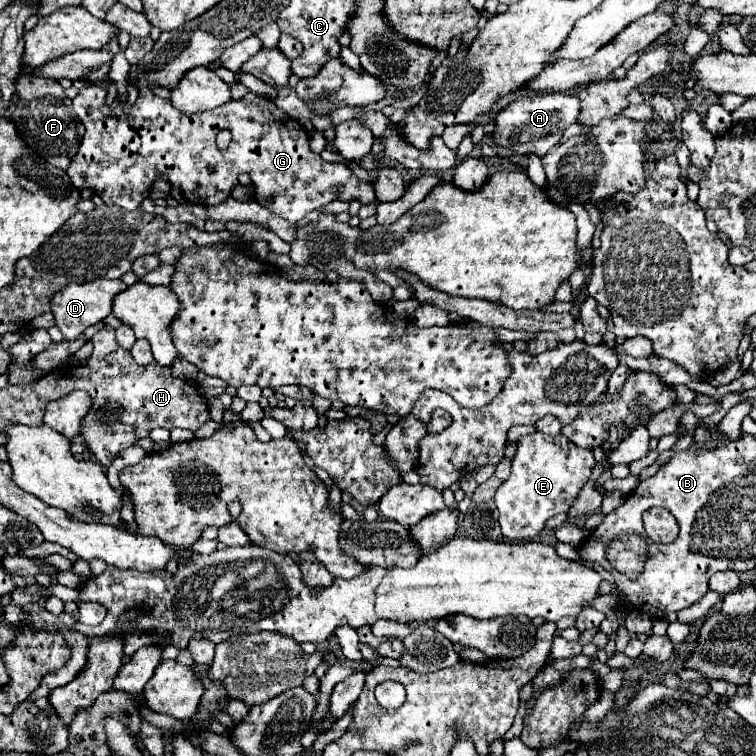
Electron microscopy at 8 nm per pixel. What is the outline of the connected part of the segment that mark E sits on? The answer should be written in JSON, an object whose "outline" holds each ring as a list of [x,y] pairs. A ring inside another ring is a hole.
{"outline":[[[535,431],[521,437],[511,463],[511,477],[501,483],[495,493],[503,537],[509,541],[529,541],[537,537],[551,517],[567,513],[575,505],[577,495],[587,483],[593,465],[593,451],[585,451],[583,447],[569,443],[569,439],[565,439],[561,433],[545,435]]]}

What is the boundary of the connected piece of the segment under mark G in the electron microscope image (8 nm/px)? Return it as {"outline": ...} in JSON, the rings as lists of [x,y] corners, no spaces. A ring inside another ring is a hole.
{"outline":[[[87,85],[73,99],[75,113],[85,125],[85,137],[81,141],[77,155],[73,157],[73,161],[67,169],[67,175],[71,177],[73,187],[77,187],[77,189],[87,187],[87,189],[97,191],[97,195],[101,195],[101,199],[107,205],[135,209],[147,197],[151,183],[161,173],[167,175],[167,179],[183,191],[183,195],[189,203],[199,203],[199,205],[221,203],[223,199],[227,199],[231,195],[231,189],[237,185],[237,177],[241,173],[249,173],[251,181],[255,185],[255,199],[259,201],[259,205],[263,205],[269,211],[273,211],[275,215],[287,219],[291,225],[301,221],[307,213],[321,209],[323,205],[327,205],[335,199],[343,199],[343,201],[359,199],[361,203],[369,203],[375,199],[371,183],[359,181],[349,171],[349,167],[343,163],[323,161],[321,155],[317,155],[309,149],[307,133],[301,127],[293,129],[291,121],[287,121],[287,119],[273,119],[271,109],[277,109],[277,105],[271,99],[261,97],[253,91],[247,91],[247,95],[241,99],[229,99],[229,103],[223,103],[221,107],[213,109],[211,113],[185,115],[185,113],[177,111],[169,99],[157,97],[149,87],[139,87],[139,97],[131,105],[129,113],[119,115],[119,117],[103,115],[103,107],[107,103],[107,93],[109,93],[109,89],[103,85]],[[221,129],[227,129],[233,135],[227,151],[219,151],[215,145],[215,135]]]}

